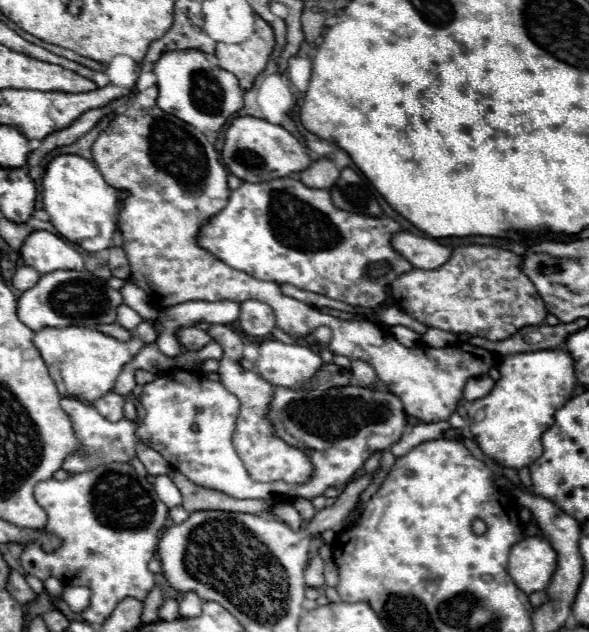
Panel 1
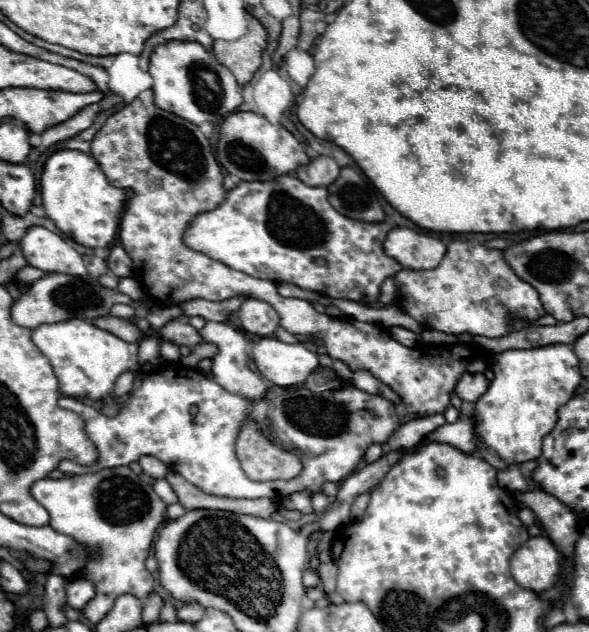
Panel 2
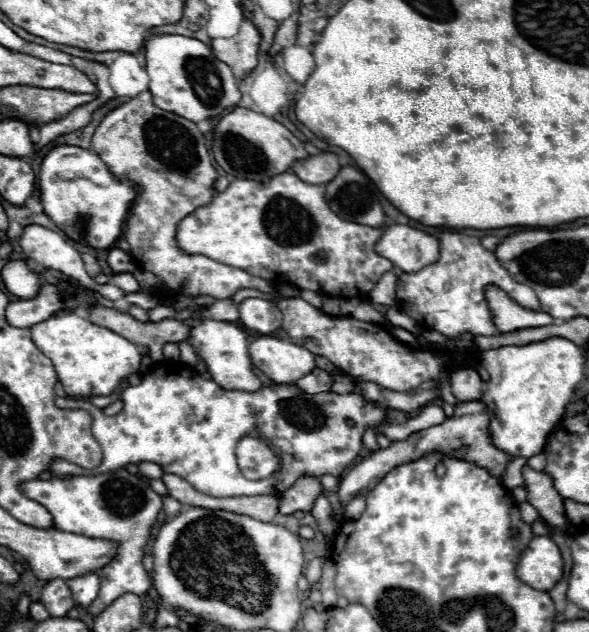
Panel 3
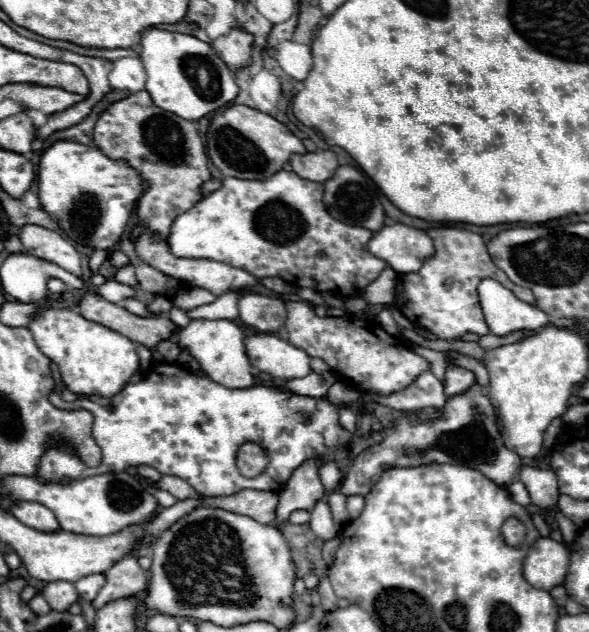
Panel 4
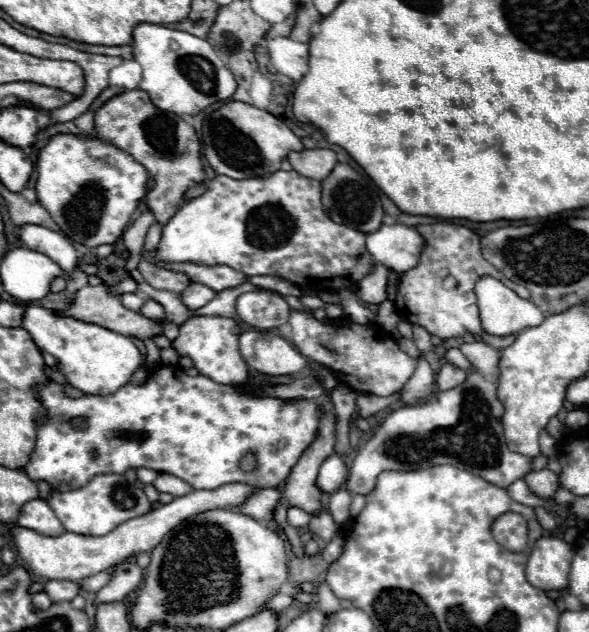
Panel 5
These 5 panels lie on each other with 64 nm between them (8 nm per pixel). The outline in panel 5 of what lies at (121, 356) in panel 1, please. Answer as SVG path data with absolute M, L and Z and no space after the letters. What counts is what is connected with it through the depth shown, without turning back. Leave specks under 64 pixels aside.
M26 304L24 308L26 312L22 328L30 332L40 350L52 354L58 360L66 380L84 394L112 394L120 390L144 364L136 344L126 336L120 336L108 328L100 328L98 324L84 324L82 320L60 316L54 310L42 308L38 304Z

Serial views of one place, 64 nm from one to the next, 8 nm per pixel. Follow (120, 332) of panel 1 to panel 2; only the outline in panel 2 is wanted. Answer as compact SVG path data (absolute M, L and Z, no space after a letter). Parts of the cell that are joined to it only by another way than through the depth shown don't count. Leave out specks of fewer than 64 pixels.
M116 316L98 318L98 320L94 320L94 326L102 328L102 330L108 330L110 334L122 338L124 342L138 342L138 340L142 340L142 334L136 328L136 324L132 324L128 320L122 320L122 318L116 318Z

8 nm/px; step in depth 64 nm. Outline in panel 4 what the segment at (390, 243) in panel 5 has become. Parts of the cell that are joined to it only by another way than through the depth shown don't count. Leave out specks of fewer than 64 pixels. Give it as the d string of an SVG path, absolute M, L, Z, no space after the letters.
M392 224L378 230L378 234L374 234L374 238L370 240L368 248L374 256L382 258L394 272L408 274L418 272L424 260L432 256L434 242L426 232L418 228Z

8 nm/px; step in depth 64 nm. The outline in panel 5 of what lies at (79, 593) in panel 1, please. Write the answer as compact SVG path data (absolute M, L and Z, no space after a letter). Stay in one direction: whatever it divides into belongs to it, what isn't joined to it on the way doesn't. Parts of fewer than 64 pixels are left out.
M104 570L104 572L96 574L96 576L88 576L88 578L80 580L78 584L80 584L80 588L84 588L86 592L98 592L98 590L110 580L110 574L112 574L112 570Z

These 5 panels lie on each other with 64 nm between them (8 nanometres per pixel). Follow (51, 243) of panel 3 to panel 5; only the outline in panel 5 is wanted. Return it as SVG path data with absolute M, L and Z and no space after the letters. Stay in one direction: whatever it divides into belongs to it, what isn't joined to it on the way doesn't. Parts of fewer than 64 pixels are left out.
M26 224L20 228L20 240L26 248L36 250L40 254L46 254L50 260L54 260L64 272L74 272L78 268L78 254L70 240L54 230L48 230L44 226Z

